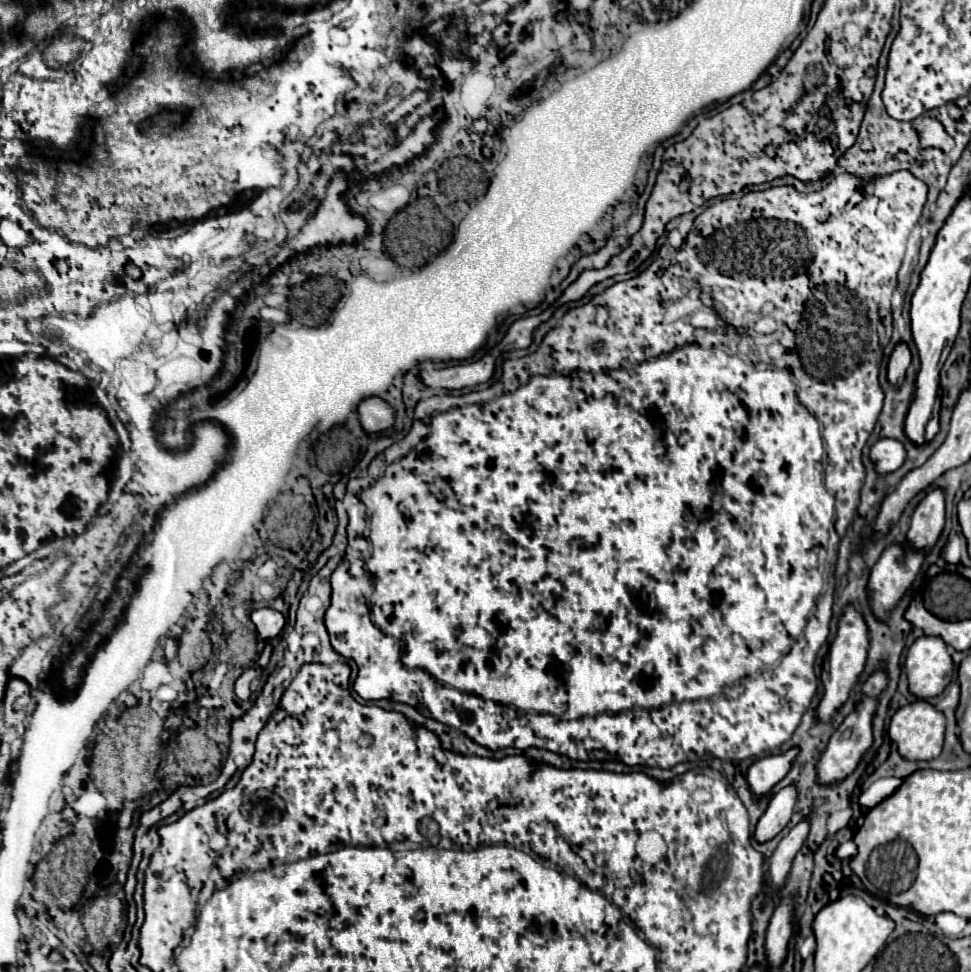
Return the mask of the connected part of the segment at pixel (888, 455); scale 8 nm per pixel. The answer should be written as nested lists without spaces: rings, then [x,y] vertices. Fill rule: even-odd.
[[[879,439],[869,453],[879,475],[887,475],[897,471],[905,461],[905,449],[895,439]]]

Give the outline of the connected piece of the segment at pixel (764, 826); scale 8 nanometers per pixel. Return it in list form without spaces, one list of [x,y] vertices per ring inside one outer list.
[[[785,787],[781,791],[777,791],[771,797],[765,815],[759,819],[753,837],[759,843],[767,843],[775,835],[779,835],[787,827],[787,823],[791,821],[795,803],[797,803],[797,791],[795,791],[795,787]]]

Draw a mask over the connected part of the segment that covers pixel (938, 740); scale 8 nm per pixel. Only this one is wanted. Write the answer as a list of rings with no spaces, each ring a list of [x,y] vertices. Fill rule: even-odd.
[[[915,701],[901,707],[889,725],[889,737],[897,743],[899,755],[907,761],[929,761],[937,759],[943,749],[943,733],[945,733],[945,717],[927,701]]]

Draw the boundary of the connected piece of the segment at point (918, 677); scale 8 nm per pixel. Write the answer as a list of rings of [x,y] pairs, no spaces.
[[[919,637],[907,651],[905,671],[909,691],[917,699],[931,699],[945,691],[951,681],[953,661],[941,637]]]

